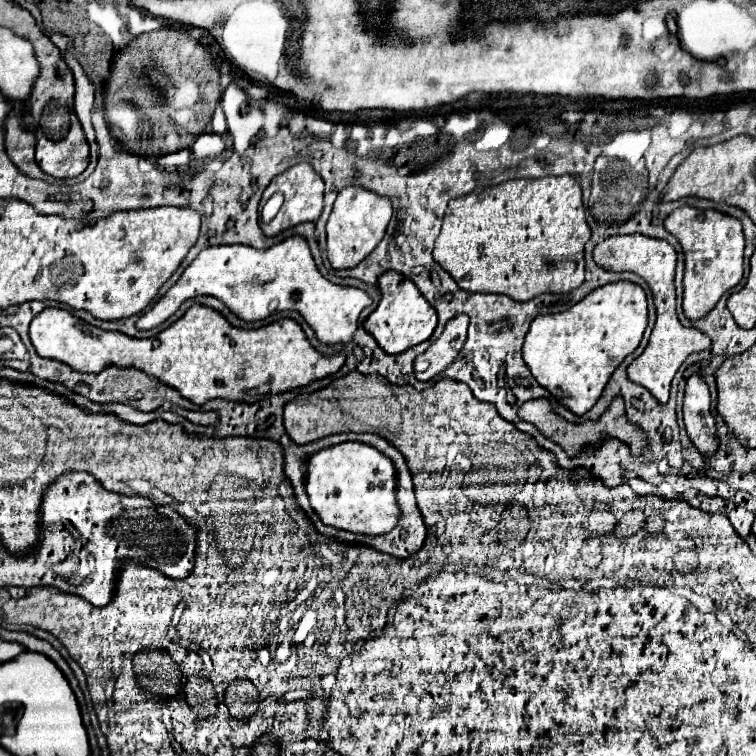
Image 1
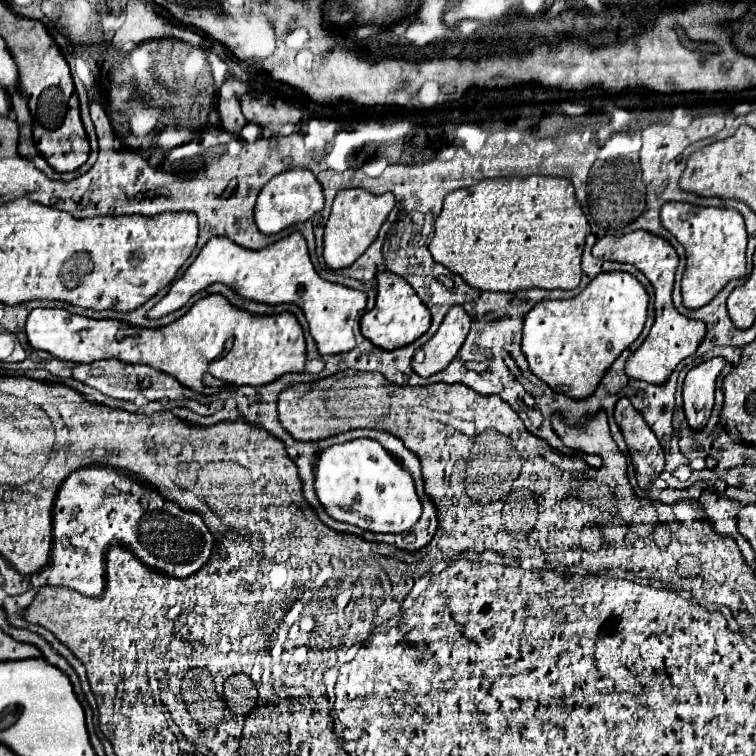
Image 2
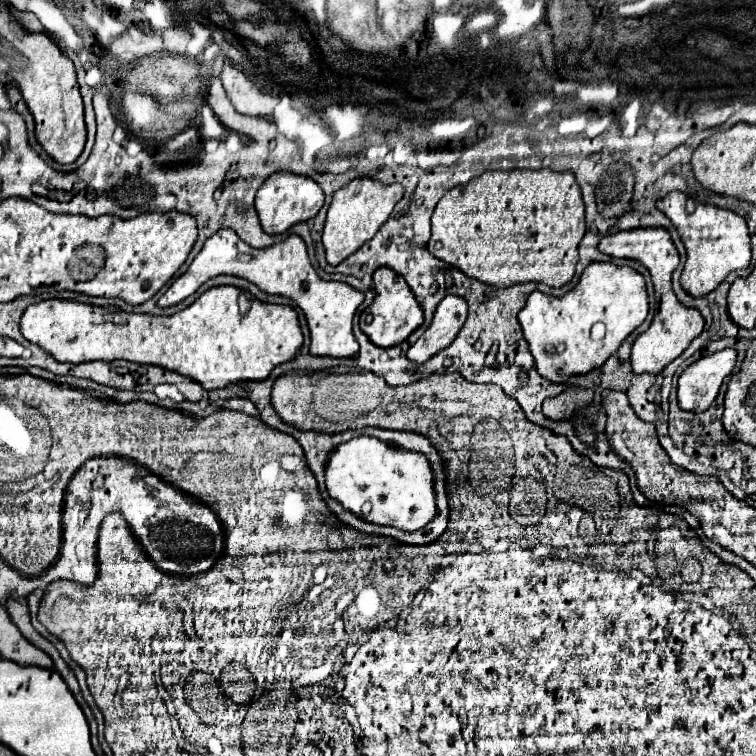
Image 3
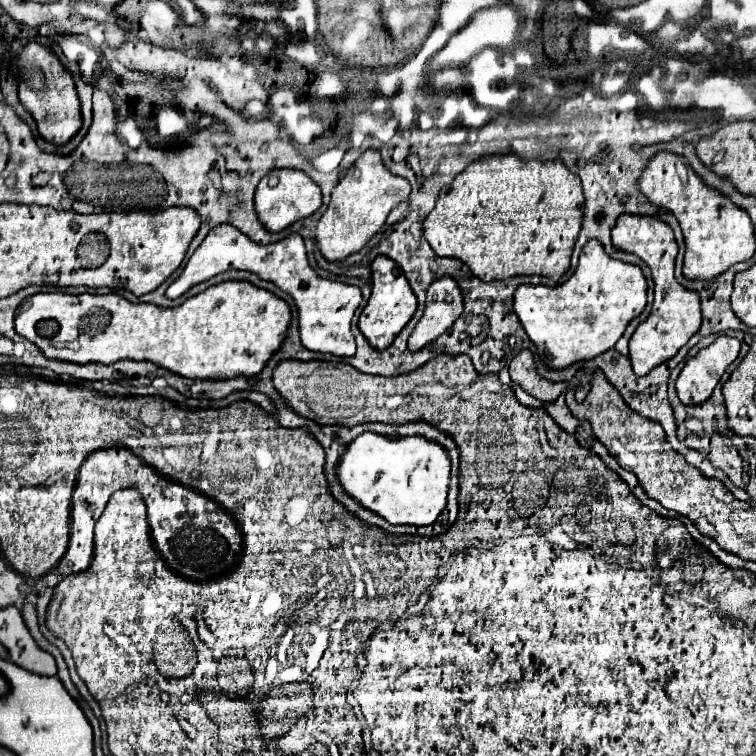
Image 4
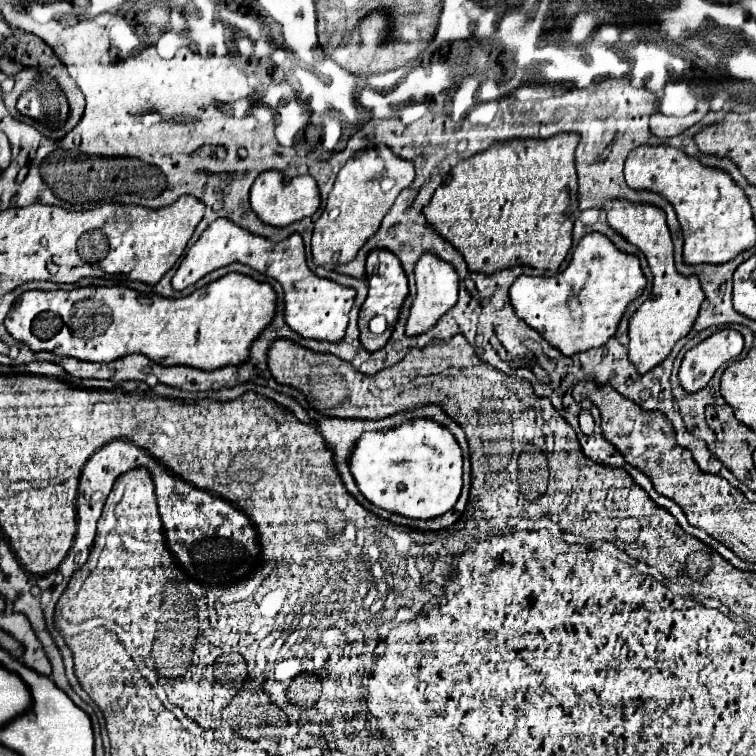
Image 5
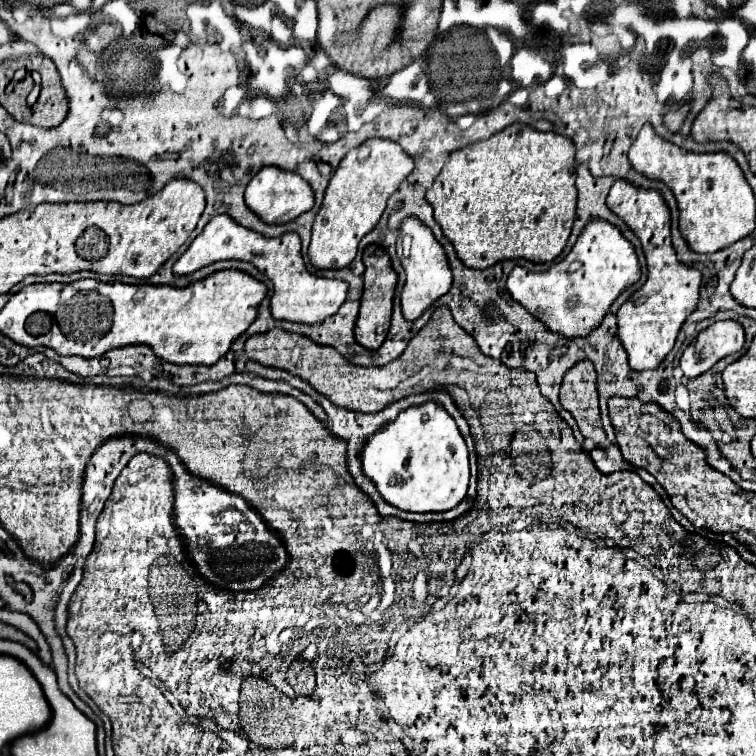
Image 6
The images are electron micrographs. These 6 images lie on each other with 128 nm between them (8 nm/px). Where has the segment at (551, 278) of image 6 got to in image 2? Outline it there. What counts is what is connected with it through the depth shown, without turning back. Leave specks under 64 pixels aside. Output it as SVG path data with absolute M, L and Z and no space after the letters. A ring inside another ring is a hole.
M602 272L570 300L542 300L524 316L522 352L530 370L554 392L586 398L610 364L642 332L648 312L646 288L628 272Z

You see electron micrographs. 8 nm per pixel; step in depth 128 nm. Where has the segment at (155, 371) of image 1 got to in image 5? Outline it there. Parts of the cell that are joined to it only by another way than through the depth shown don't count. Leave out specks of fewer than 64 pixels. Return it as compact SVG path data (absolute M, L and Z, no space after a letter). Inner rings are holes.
M228 272L204 288L182 296L164 298L160 294L140 294L128 286L80 286L74 290L26 290L12 304L4 326L10 336L30 350L48 350L58 356L70 356L86 362L112 362L126 354L140 352L162 366L192 366L198 370L216 370L228 364L240 364L248 356L250 342L270 324L274 316L276 294L270 284L256 282L250 276Z

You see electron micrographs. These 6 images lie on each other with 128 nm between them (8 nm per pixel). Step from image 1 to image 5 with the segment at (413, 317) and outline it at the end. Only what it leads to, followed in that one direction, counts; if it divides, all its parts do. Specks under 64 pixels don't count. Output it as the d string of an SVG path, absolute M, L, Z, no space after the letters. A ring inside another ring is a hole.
M376 248L368 254L368 260L366 260L366 278L368 278L368 298L366 302L362 304L360 308L360 320L358 320L358 326L360 326L360 342L362 346L368 350L368 352L376 352L380 350L386 340L390 338L392 334L392 328L396 324L396 318L398 318L398 312L400 312L400 306L408 294L408 280L404 276L404 270L400 266L400 260L390 252L390 250L384 250L384 248ZM374 316L386 316L388 320L388 326L386 326L386 332L376 336L370 332L368 328L368 322L374 318Z

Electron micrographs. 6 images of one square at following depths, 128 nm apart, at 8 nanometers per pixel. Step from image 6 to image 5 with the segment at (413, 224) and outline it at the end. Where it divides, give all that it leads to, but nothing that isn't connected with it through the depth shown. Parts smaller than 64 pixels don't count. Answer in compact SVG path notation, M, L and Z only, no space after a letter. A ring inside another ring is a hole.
M424 252L418 258L418 262L414 266L414 278L416 278L416 296L414 296L414 302L410 306L410 314L406 320L408 336L416 336L416 334L422 334L428 328L432 328L432 324L436 324L436 320L448 308L452 308L452 304L456 304L456 296L458 296L458 276L456 276L452 264L444 262L434 252Z

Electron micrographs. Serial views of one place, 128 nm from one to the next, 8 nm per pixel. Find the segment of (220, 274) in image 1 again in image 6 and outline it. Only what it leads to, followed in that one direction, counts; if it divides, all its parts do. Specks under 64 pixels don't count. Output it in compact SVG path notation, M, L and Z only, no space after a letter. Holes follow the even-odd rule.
M228 214L214 216L204 230L192 240L188 250L174 264L176 274L192 274L216 260L244 260L254 264L274 286L270 298L270 312L276 320L316 324L326 316L334 316L340 304L346 300L348 284L342 280L330 280L314 276L306 270L300 254L300 236L296 232L286 232L278 238L266 238L254 230L244 228Z

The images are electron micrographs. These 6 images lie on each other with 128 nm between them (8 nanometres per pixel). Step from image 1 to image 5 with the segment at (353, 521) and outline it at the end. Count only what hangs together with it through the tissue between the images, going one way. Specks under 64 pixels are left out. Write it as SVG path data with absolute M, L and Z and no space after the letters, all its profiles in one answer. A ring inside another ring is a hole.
M416 418L386 432L366 432L356 442L350 472L372 504L408 518L434 518L446 514L458 502L462 450L446 426L432 418Z

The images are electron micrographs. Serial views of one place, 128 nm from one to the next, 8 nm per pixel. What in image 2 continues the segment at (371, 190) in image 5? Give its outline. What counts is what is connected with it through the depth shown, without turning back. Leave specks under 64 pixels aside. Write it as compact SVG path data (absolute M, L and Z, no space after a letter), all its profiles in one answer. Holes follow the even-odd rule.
M350 188L350 190L340 190L334 198L330 218L324 228L324 260L330 268L346 268L350 266L378 236L380 226L386 222L390 210L394 208L394 194L370 194L364 188Z

